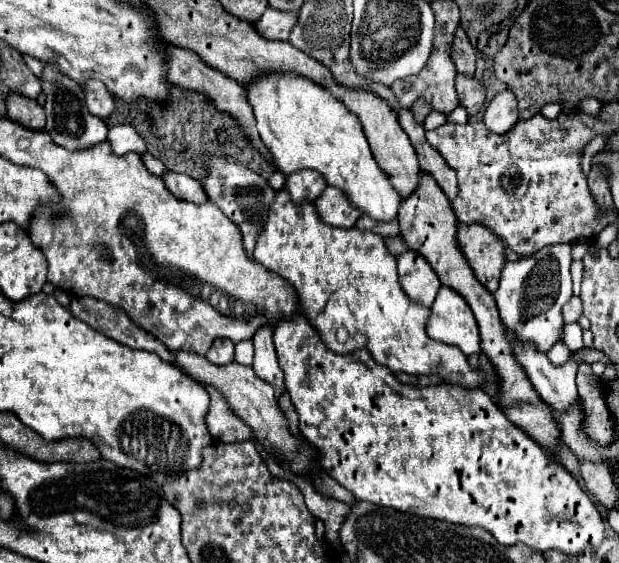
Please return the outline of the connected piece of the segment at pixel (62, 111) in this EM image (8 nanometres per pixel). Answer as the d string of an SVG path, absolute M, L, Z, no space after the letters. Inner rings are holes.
M46 65L44 67L44 75L42 75L42 91L46 93L46 133L50 133L52 141L64 149L70 151L82 151L88 147L94 147L98 143L102 143L106 139L108 127L102 119L98 119L96 115L88 113L86 105L84 105L84 89L80 85L76 85L70 77L62 75L56 65Z

